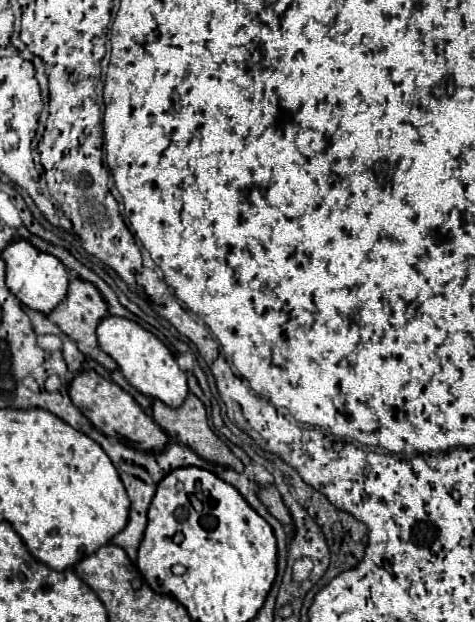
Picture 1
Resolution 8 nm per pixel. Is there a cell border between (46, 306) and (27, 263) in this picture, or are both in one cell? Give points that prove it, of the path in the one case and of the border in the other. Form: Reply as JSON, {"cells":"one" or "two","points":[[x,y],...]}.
{"cells":"one","points":[[47,297],[32,277]]}

